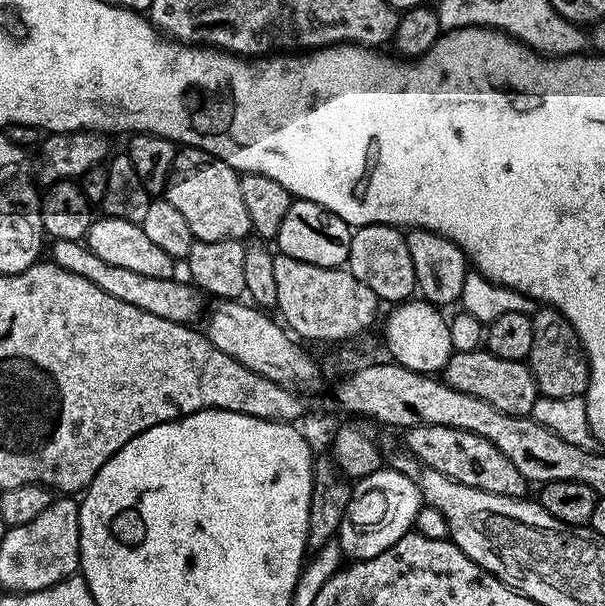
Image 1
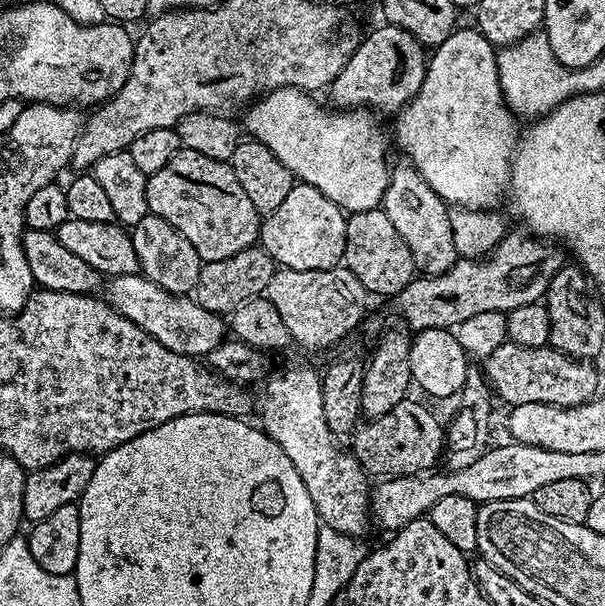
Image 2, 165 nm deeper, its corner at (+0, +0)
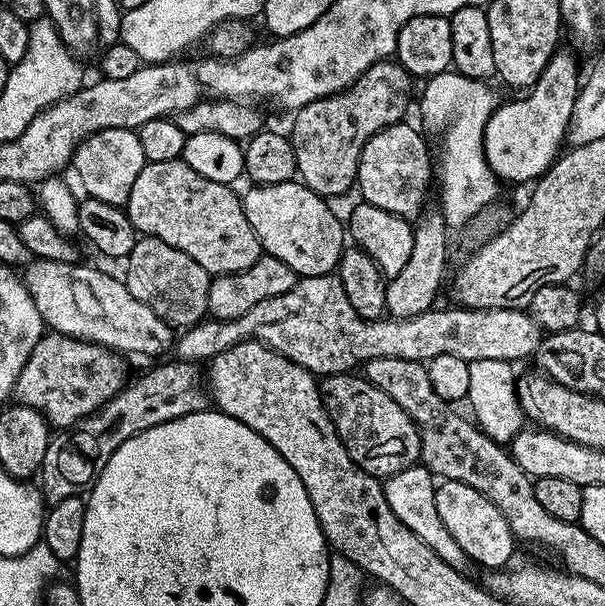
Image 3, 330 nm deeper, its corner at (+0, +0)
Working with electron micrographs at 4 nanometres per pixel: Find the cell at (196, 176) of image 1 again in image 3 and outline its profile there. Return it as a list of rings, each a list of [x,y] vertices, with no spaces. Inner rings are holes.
[[[182,158],[170,162],[145,163],[142,174],[138,174],[130,190],[126,211],[137,233],[153,236],[166,242],[166,246],[182,250],[182,254],[190,254],[190,258],[194,258],[194,262],[198,262],[198,266],[212,276],[241,272],[258,262],[262,249],[246,218],[241,197],[238,192],[236,196],[235,190],[227,188],[226,184],[223,179],[210,182],[210,178],[202,178],[202,174],[190,170]]]

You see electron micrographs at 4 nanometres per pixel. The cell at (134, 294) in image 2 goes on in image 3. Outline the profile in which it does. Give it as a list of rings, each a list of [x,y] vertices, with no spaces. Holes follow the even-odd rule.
[[[33,259],[31,263],[23,269],[22,279],[30,298],[34,298],[34,306],[38,306],[38,314],[51,331],[61,332],[63,336],[73,336],[75,340],[87,340],[90,344],[101,344],[104,348],[111,348],[112,351],[121,354],[133,352],[136,356],[156,356],[159,352],[164,352],[173,347],[174,329],[146,302],[138,302],[134,294],[130,294],[128,285],[123,279],[111,276],[108,272],[103,272],[100,268],[91,268],[85,262],[67,264],[66,262],[56,262],[54,260]]]

